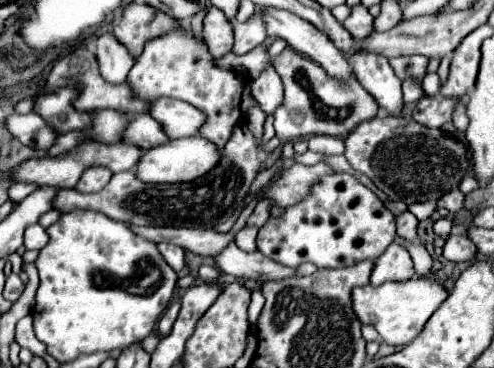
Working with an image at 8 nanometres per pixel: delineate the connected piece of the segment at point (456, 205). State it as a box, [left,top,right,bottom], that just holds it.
[437,190,465,212]

